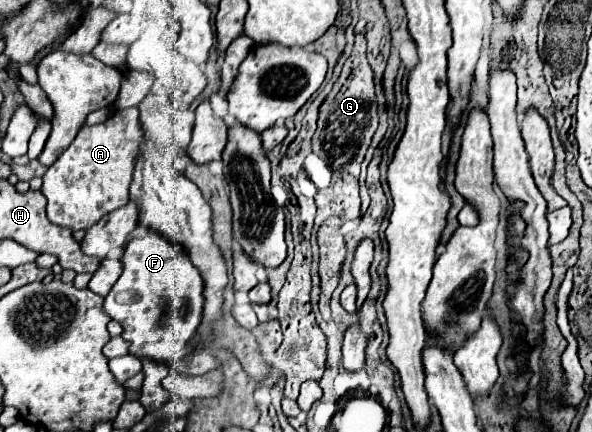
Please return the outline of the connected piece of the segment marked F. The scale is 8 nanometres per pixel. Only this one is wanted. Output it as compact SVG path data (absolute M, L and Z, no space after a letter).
M148 233L144 237L136 237L128 243L126 251L124 251L124 257L122 257L122 263L124 263L124 271L120 275L120 279L116 281L116 285L112 287L112 291L108 293L108 297L104 299L104 311L116 319L124 331L122 331L122 337L124 341L128 341L128 353L138 357L138 359L152 359L152 361L166 361L170 363L170 371L168 376L161 381L162 387L165 388L165 382L168 382L170 375L180 375L173 367L174 359L180 355L180 351L188 345L190 337L196 333L198 325L200 325L200 319L202 319L202 305L204 305L204 297L202 297L202 291L204 291L204 281L198 273L198 269L190 263L188 255L180 249L180 247L174 247L172 243L168 243L168 239L160 237L158 233Z

